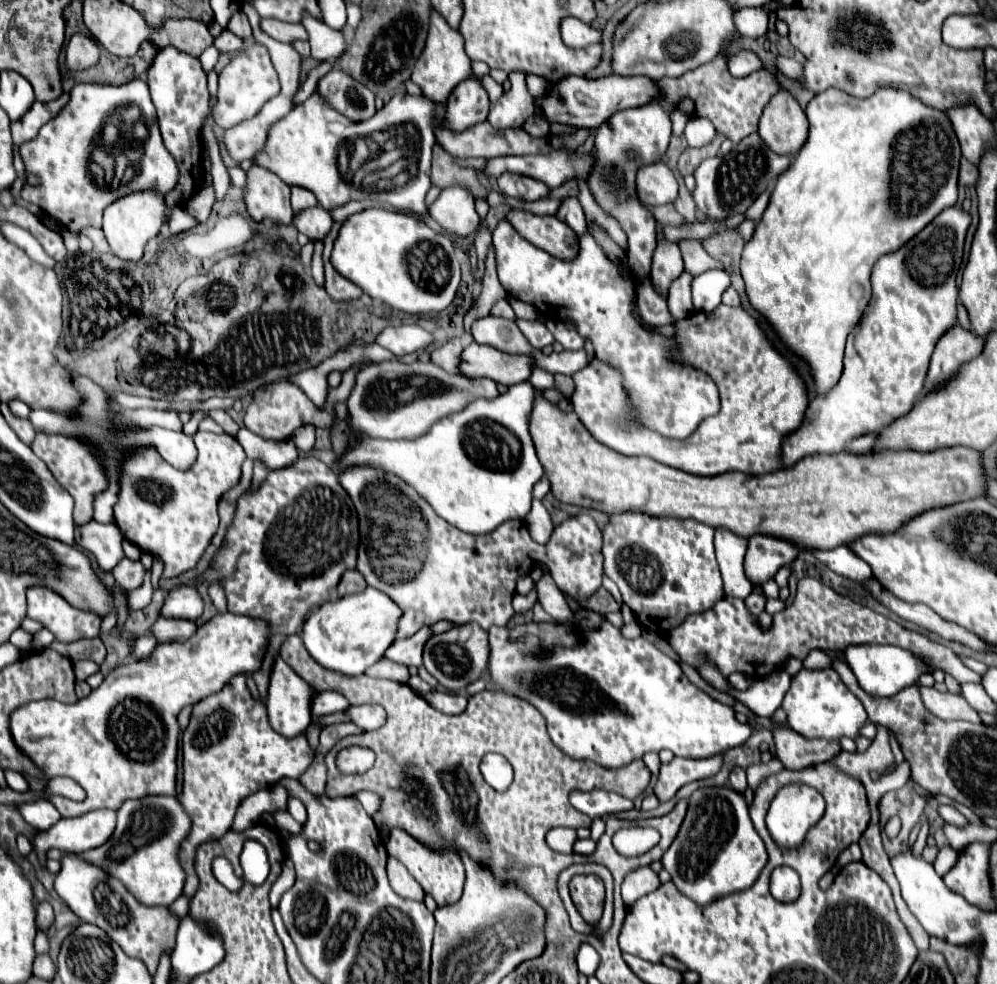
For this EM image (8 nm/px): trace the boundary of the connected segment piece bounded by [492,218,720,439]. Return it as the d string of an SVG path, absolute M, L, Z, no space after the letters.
M505 218L492 233L492 245L498 279L508 295L534 305L542 315L550 317L560 313L560 319L572 317L576 321L576 331L592 339L596 357L622 371L630 405L638 409L640 421L646 427L664 437L684 439L702 419L718 413L720 397L714 379L700 369L670 363L668 345L672 341L646 331L632 317L632 299L636 295L632 277L622 277L616 265L612 265L610 271L608 257L588 231L580 237L580 253L574 261L550 257L546 251L526 241Z

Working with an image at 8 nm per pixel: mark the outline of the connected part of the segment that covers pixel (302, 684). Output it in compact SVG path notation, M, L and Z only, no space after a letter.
M276 657L272 665L272 675L270 675L270 687L268 687L268 697L266 697L266 709L268 709L268 719L270 725L274 727L276 733L284 735L286 739L298 737L306 731L310 725L310 699L314 691L308 687L306 681L302 681L290 665L282 661L282 657Z

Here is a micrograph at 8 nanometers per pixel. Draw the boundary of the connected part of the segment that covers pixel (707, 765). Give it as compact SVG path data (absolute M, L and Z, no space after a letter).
M714 755L714 757L698 759L698 761L674 757L670 763L660 767L660 777L654 787L654 793L660 801L670 801L676 795L676 791L684 787L686 783L714 777L718 769L722 767L722 763L724 763L722 755Z

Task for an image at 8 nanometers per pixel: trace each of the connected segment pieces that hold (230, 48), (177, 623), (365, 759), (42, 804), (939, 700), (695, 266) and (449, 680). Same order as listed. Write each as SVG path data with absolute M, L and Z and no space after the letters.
M224 29L216 39L214 39L214 47L220 51L220 53L238 53L242 49L244 41L240 37L236 37L232 31Z
M160 617L150 633L156 637L158 643L170 643L170 641L186 641L188 637L194 635L196 631L196 623L188 621L188 619L164 619Z
M346 747L338 753L336 765L342 773L364 773L374 765L374 753L366 747Z
M38 801L38 803L22 803L20 805L22 817L34 827L34 829L48 829L54 825L62 815L50 801Z
M918 685L918 689L920 689L922 703L936 717L940 717L944 721L962 719L962 721L970 721L970 723L980 723L978 713L968 705L968 701L962 695L940 693L934 687L920 687L920 685Z
M684 239L684 241L678 241L678 247L680 247L680 251L682 251L686 269L688 269L692 275L700 275L700 273L704 273L706 269L722 269L720 261L712 259L698 241L686 241L686 239Z
M456 625L446 633L434 635L424 647L424 667L450 691L464 689L472 681L480 679L488 665L488 633L480 625Z

